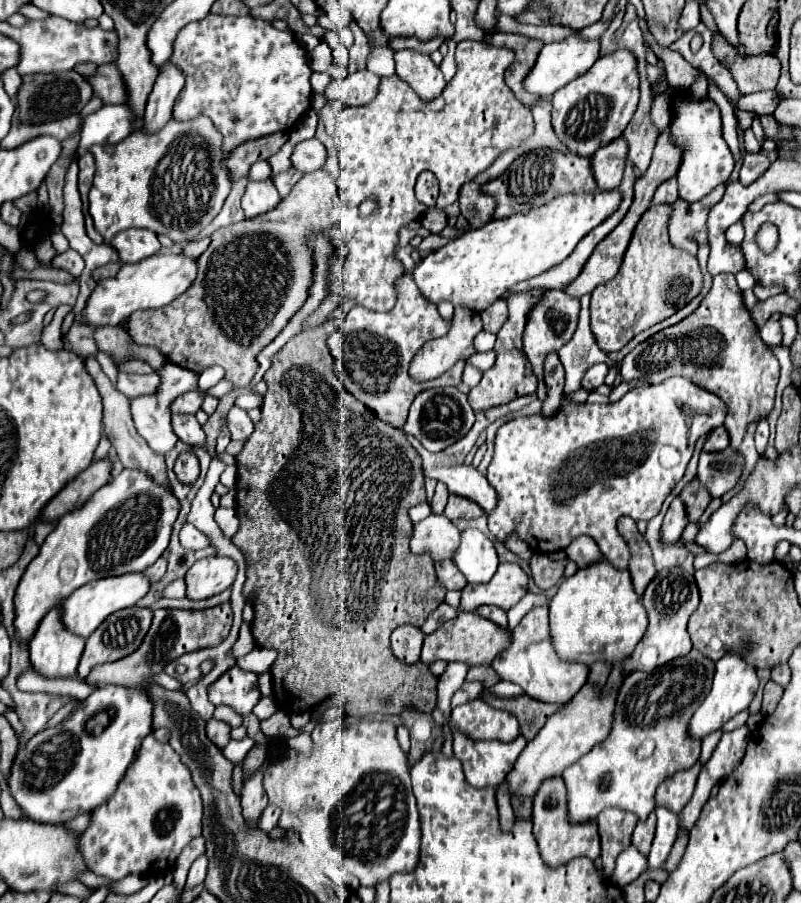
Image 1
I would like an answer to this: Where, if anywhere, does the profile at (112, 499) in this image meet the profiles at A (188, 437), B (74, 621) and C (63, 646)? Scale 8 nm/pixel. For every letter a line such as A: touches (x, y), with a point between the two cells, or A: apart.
A: apart
B: touches (100, 578)
C: touches (42, 618)

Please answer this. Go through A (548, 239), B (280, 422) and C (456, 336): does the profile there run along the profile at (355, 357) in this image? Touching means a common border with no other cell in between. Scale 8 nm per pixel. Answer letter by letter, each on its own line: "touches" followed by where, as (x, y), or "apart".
A: touches (420, 290)
B: touches (356, 398)
C: touches (440, 336)

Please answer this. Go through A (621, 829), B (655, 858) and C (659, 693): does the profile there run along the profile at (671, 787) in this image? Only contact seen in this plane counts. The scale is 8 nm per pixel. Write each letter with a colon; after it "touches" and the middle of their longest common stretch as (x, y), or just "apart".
A: apart
B: touches (667, 809)
C: touches (670, 777)

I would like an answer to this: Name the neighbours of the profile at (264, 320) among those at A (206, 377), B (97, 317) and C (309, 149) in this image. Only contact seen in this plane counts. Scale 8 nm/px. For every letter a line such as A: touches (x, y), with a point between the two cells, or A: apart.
A: touches (211, 366)
B: touches (169, 302)
C: touches (311, 172)

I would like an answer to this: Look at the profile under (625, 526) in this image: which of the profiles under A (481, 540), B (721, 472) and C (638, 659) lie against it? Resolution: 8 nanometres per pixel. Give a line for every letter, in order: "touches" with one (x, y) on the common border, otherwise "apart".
A: apart
B: apart
C: touches (648, 583)

